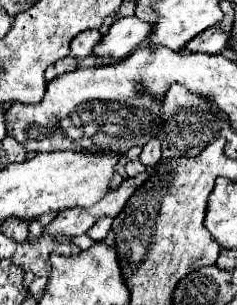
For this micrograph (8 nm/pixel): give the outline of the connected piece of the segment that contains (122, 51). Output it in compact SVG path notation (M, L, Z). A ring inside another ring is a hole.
M136 16L130 18L118 18L108 32L102 36L102 40L94 46L94 56L110 56L114 60L124 60L128 54L132 54L144 38L148 38L152 32L152 26L138 20Z

